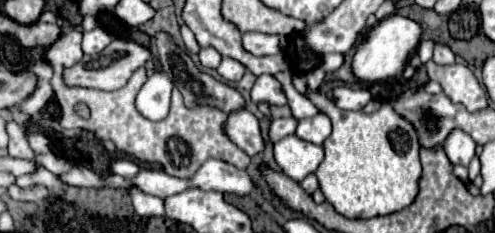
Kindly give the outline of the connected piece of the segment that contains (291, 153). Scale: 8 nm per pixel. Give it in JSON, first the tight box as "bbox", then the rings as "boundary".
{"bbox":[274,134,324,182],"boundary":[[[292,134],[274,144],[274,158],[288,178],[292,178],[294,182],[302,182],[308,174],[316,172],[324,158],[324,150],[322,146],[302,142]]]}

